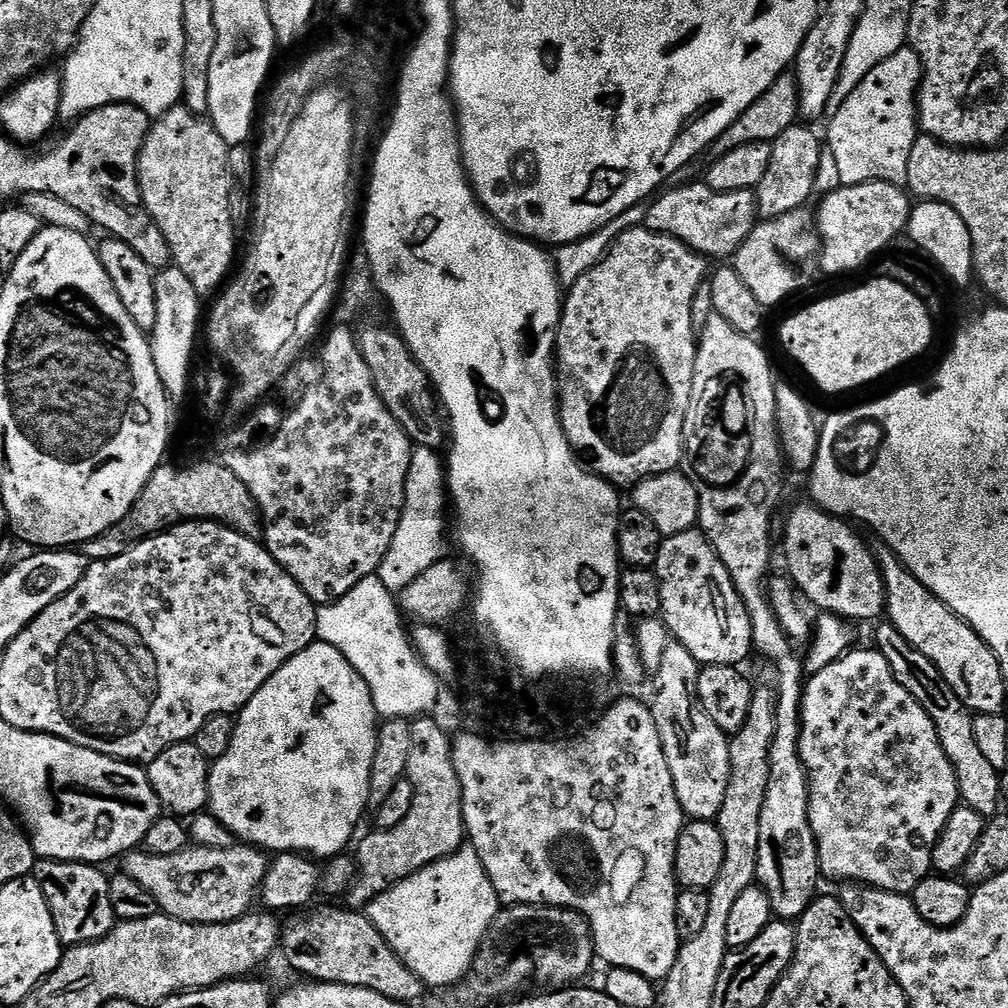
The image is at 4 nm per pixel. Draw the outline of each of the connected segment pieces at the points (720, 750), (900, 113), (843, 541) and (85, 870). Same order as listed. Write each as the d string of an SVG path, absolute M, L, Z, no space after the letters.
M669 639L662 653L662 663L654 673L650 707L654 714L654 726L658 726L658 738L662 738L662 750L666 754L666 766L674 778L674 790L688 820L715 821L725 802L730 783L730 737L702 710L698 698L698 674L702 665L678 641Z
M905 46L886 58L885 62L874 66L859 86L848 95L837 114L829 119L826 146L828 151L834 154L841 185L860 185L866 181L884 181L900 187L907 185L910 152L920 134L916 101L922 76L921 59L910 46Z
M811 502L798 505L784 524L786 572L821 613L843 616L849 622L876 622L886 612L880 563L873 549L864 545L863 538L851 526Z
M40 858L33 866L31 875L36 877L38 886L42 886L42 894L46 894L61 945L89 944L106 938L106 934L116 927L118 921L114 906L110 906L109 877L100 871L97 865L80 864L77 860Z

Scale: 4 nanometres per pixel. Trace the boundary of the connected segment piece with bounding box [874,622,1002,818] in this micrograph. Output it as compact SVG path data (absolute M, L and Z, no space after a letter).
M880 622L875 625L875 628L874 647L876 651L882 654L882 658L886 658L886 662L890 662L890 670L894 670L894 678L898 678L898 682L902 682L902 686L906 686L909 694L916 699L918 706L922 706L922 710L930 714L930 722L934 722L934 730L938 730L942 750L946 750L946 758L950 758L950 766L954 766L963 807L972 808L985 818L997 815L999 808L996 807L1000 804L1002 772L1001 769L990 766L990 761L983 756L982 750L978 750L978 742L974 742L973 713L965 708L958 694L950 690L946 678L942 678L934 662L930 662L926 654L914 650L914 646L906 642L902 634L898 634L895 626L887 622Z

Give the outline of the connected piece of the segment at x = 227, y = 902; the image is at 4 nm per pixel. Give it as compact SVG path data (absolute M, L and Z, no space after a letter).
M237 842L233 848L226 850L189 846L183 848L178 854L165 856L155 856L143 850L133 850L123 857L122 863L124 863L123 875L134 878L140 886L145 887L163 915L173 916L191 924L221 924L237 920L239 916L248 915L250 909L257 903L258 893L266 878L270 860L261 849Z

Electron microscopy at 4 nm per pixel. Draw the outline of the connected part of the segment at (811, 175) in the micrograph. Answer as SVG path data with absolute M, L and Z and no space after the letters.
M797 122L790 126L790 130L782 130L782 134L778 134L778 138L772 141L770 166L767 167L762 182L758 182L758 186L754 189L756 215L761 221L782 218L782 214L790 214L805 207L809 203L807 200L814 196L816 192L814 178L818 178L818 162L826 148L821 137L819 140L812 128L815 127Z

